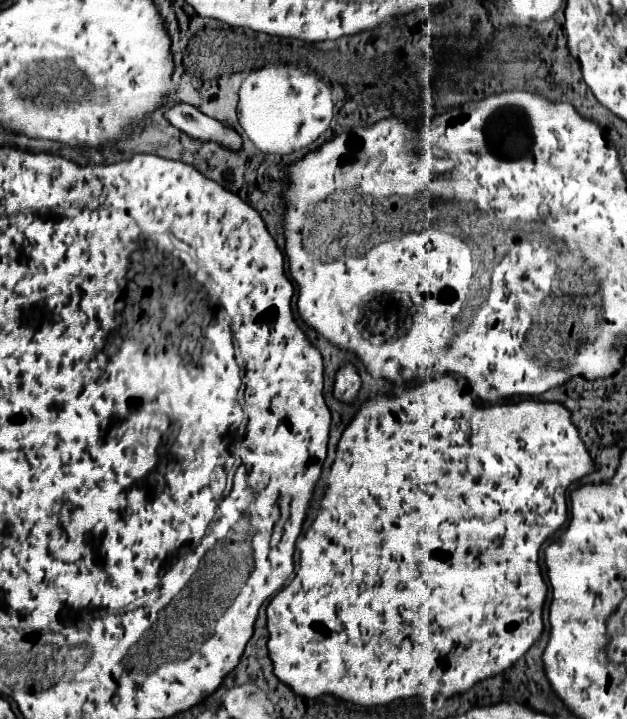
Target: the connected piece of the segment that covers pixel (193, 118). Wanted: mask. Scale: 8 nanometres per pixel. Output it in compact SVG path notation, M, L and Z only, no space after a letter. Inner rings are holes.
M186 102L164 106L164 118L178 130L186 132L188 136L194 136L200 140L216 140L218 144L228 146L232 150L238 150L242 144L236 130L224 128L220 122L212 120L210 116L204 116L198 108Z

